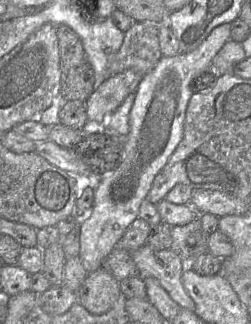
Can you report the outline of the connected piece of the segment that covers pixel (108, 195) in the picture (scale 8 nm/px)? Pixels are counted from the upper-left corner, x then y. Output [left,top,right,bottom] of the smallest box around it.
[79,23,231,273]

